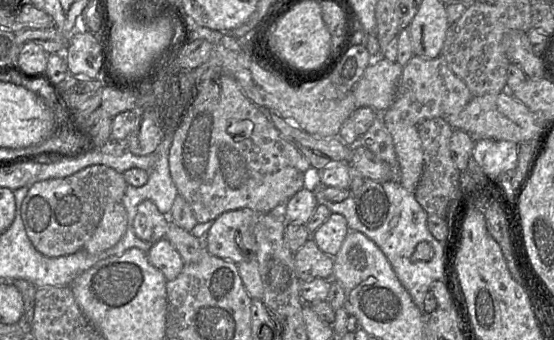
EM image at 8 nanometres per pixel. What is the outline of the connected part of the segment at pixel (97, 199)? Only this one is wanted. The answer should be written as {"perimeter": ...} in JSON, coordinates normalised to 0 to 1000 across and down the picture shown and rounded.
{"perimeter":[[[164,485],[116,524],[58,541],[38,603],[38,638],[51,700],[85,756],[141,741],[166,697],[190,612],[220,594],[229,544],[222,509],[190,485]]]}

